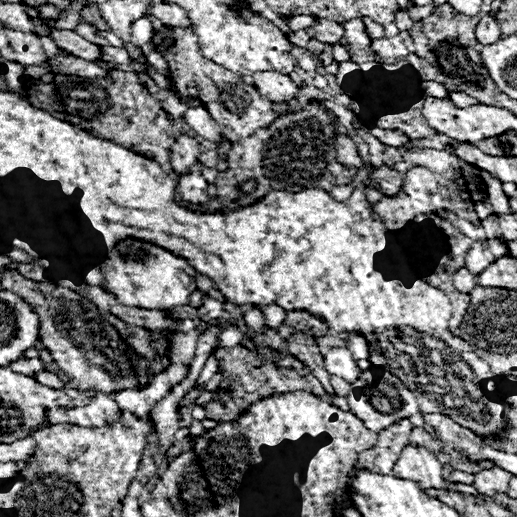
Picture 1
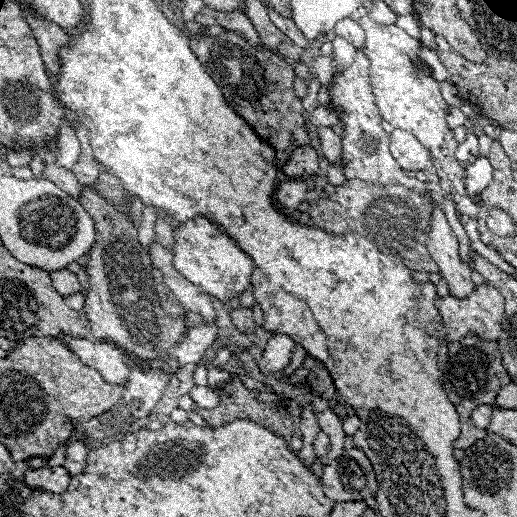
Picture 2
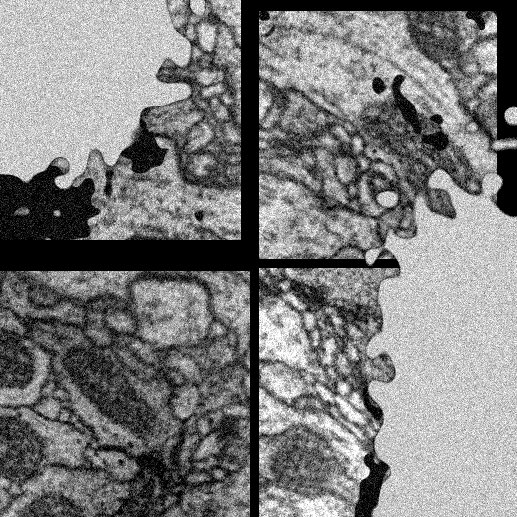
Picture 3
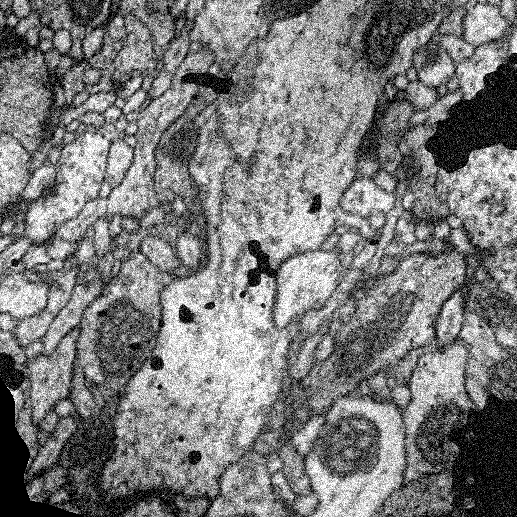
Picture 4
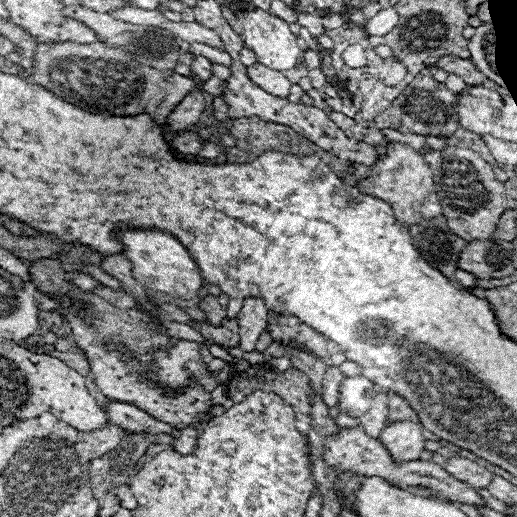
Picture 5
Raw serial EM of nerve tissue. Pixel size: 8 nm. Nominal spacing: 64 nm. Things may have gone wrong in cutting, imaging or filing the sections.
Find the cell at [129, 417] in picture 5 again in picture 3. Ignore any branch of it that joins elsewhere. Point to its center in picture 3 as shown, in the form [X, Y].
[121, 465]

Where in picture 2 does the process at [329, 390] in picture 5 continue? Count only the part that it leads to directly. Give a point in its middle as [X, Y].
[322, 445]

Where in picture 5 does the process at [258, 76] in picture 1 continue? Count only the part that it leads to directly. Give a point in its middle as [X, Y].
[275, 82]

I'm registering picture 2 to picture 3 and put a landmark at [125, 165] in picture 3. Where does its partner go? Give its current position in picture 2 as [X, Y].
[222, 152]

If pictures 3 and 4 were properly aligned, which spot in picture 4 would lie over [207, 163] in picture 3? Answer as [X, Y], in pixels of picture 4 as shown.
[189, 243]

